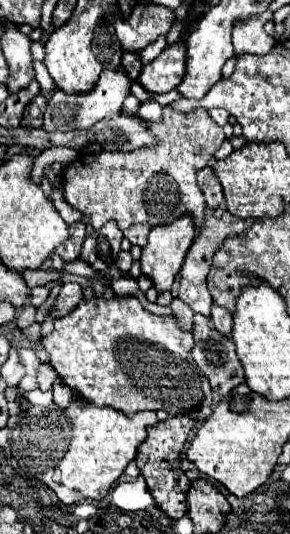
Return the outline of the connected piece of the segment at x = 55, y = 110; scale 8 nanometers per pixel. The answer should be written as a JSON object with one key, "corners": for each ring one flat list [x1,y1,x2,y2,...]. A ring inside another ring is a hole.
{"corners":[[124,69,116,71,102,71,96,87,88,95,68,95,60,93,60,89,48,97,46,113,44,113,44,131,76,131,76,129,90,129,94,123,102,121,108,113,120,113,126,95,130,93,132,81,126,77]]}

